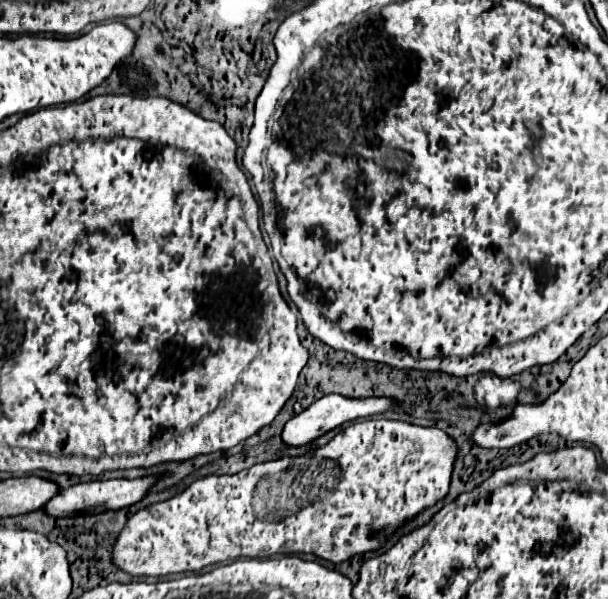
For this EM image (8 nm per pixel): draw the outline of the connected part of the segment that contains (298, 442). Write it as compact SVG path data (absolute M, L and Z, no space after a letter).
M328 394L320 400L316 400L312 406L308 406L304 412L296 414L294 418L290 418L286 422L286 426L282 430L282 442L286 446L304 446L304 444L314 442L322 434L342 426L344 422L352 422L356 418L366 418L366 416L372 416L372 414L382 414L386 410L394 410L394 400L390 400L390 398L364 398L364 400L358 400L358 398L344 398L340 394Z

